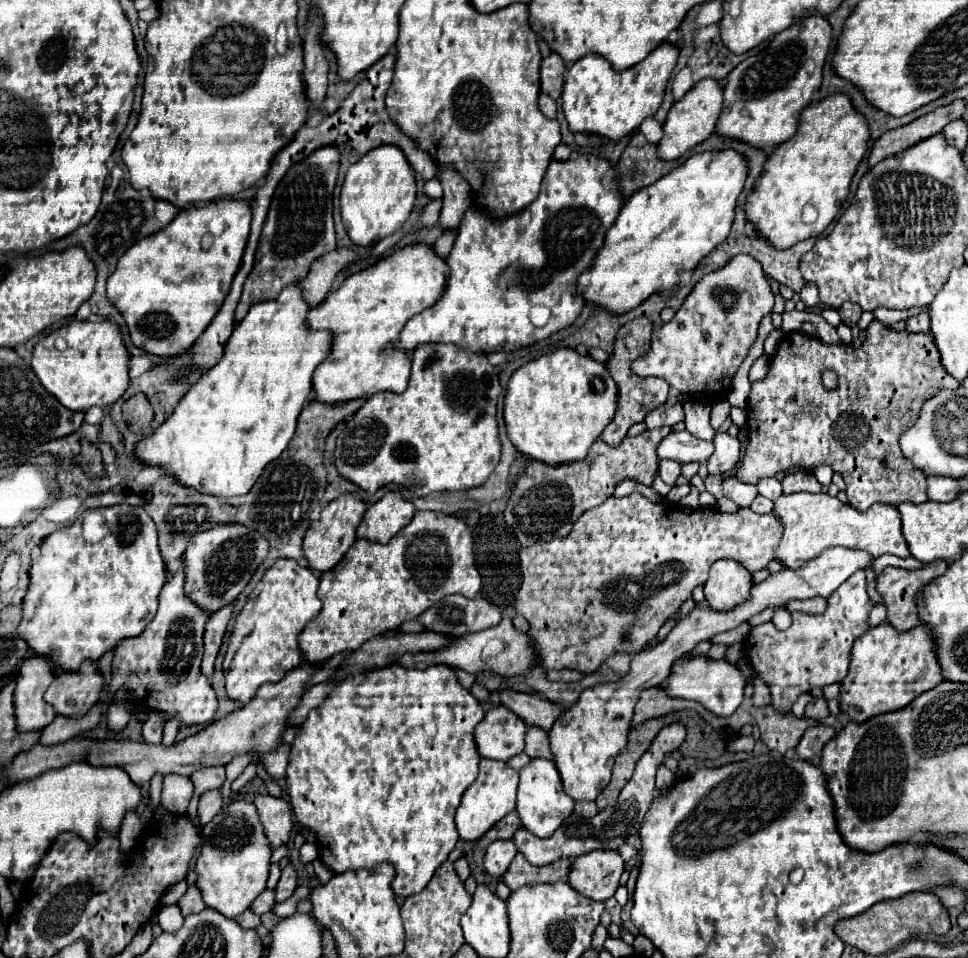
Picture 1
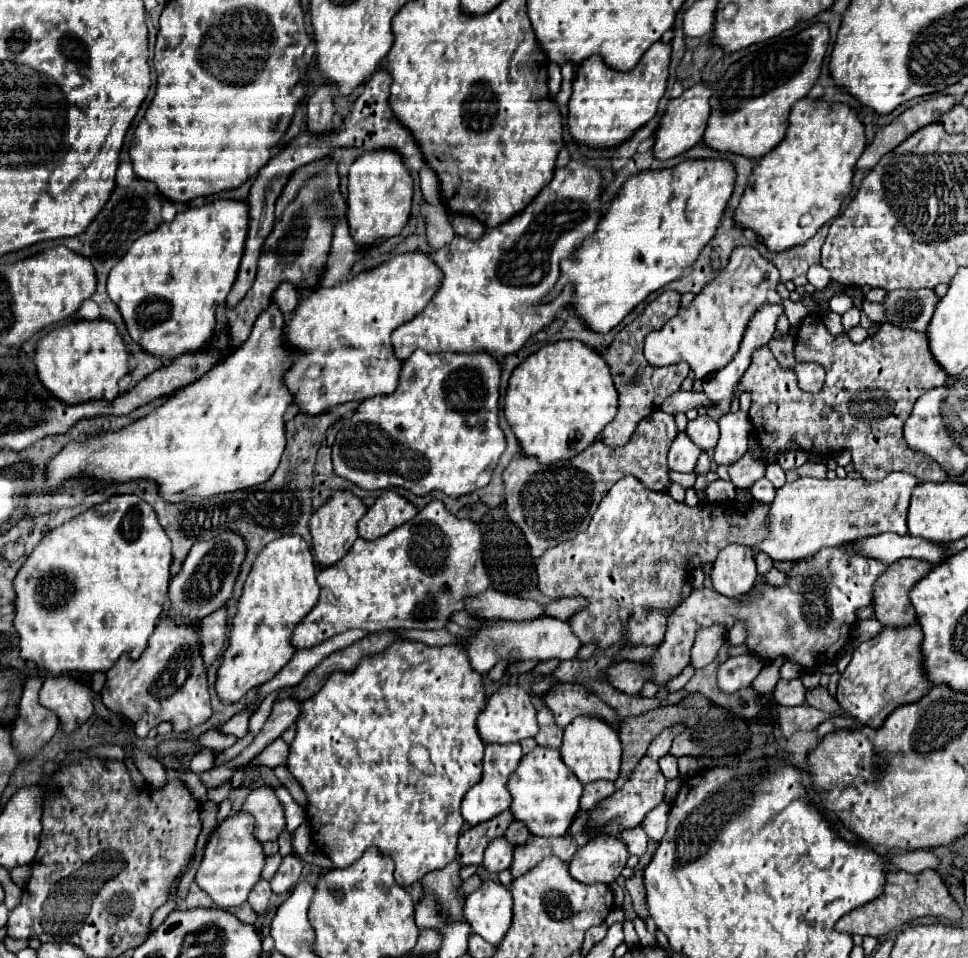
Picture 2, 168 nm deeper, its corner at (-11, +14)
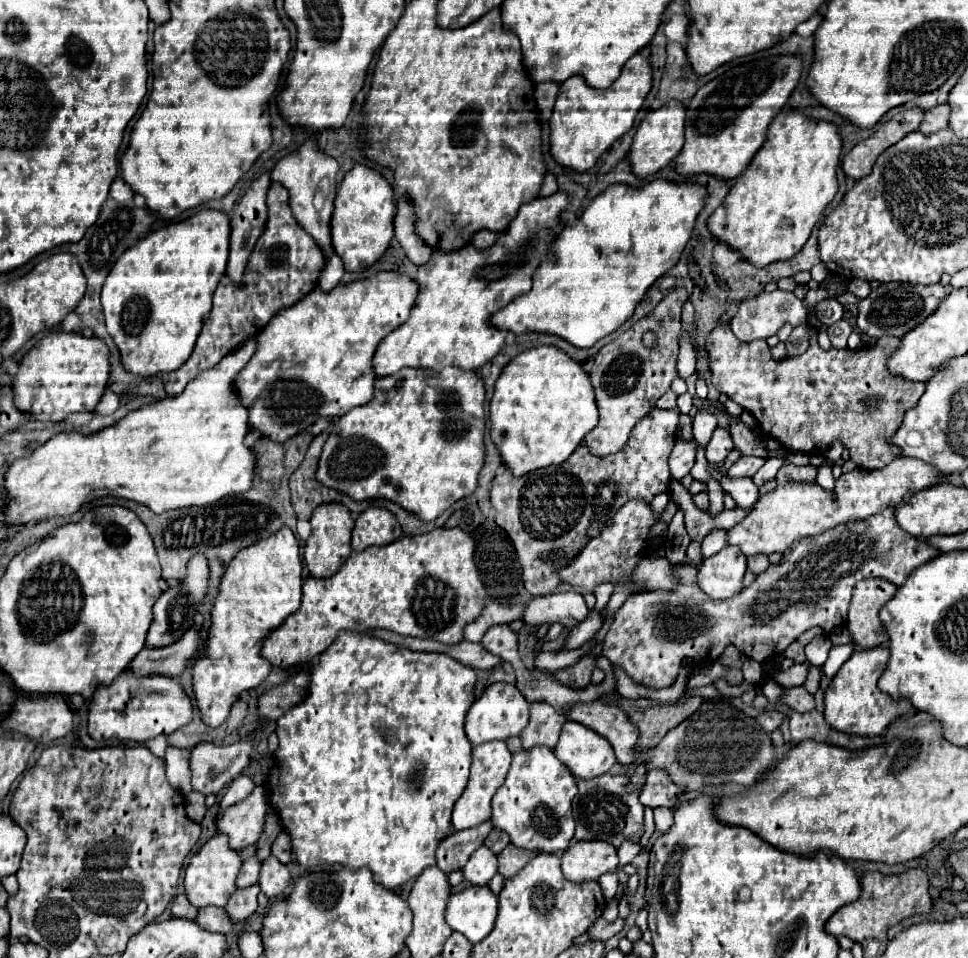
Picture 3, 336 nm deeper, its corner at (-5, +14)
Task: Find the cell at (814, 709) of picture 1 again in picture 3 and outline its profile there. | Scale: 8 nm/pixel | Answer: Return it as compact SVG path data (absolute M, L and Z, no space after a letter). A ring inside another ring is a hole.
M791 687L791 689L785 689L785 695L783 695L783 703L787 703L791 709L799 711L799 713L805 713L805 711L813 711L815 709L815 699L811 693L805 691L805 687Z

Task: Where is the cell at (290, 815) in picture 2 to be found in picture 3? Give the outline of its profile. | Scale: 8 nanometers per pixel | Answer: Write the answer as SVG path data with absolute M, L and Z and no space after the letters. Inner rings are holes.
M239 775L239 777L231 783L229 791L225 793L225 797L221 799L221 803L219 803L219 811L215 820L217 821L221 815L223 815L223 811L227 811L231 805L235 805L235 803L243 801L243 799L245 799L253 789L255 789L253 779L251 779L251 777L247 777L247 775Z

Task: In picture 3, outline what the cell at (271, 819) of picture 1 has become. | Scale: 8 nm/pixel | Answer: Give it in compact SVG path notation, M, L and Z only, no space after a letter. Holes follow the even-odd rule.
M255 787L255 791L229 807L225 815L217 823L217 831L229 835L229 845L233 849L243 849L247 845L253 845L259 841L263 829L265 829L265 817L267 817L267 797L263 787Z

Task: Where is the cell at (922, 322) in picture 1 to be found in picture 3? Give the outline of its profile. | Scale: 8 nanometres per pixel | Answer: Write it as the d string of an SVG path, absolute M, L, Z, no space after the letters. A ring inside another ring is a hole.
M883 283L877 289L871 291L869 297L861 299L857 303L859 317L857 325L863 333L871 337L883 337L883 335L895 335L903 337L905 333L913 331L921 321L925 321L941 303L941 299L949 293L947 287L941 283L935 285L913 285L913 283Z

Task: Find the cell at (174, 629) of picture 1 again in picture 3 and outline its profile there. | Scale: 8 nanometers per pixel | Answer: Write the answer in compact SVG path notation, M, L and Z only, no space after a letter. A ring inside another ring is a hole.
M125 669L125 673L121 673L121 677L113 681L113 685L99 685L99 689L93 693L93 699L89 705L89 735L97 741L99 739L129 739L135 743L147 743L149 739L157 735L169 735L177 731L179 727L191 723L193 715L195 715L195 707L189 695L185 693L179 677L165 677L165 675L137 677L135 673L129 673L129 669Z

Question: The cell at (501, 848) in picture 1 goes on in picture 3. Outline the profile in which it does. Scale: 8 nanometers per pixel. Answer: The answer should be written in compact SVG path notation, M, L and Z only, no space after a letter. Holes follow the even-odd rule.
M485 845L479 847L463 867L463 877L473 885L487 885L495 873L497 873L497 855L489 853Z

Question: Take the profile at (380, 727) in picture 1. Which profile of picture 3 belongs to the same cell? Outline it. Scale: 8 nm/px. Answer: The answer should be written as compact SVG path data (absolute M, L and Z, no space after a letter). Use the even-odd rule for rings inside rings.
M341 633L329 649L325 649L313 663L313 675L309 683L309 691L305 701L297 703L285 715L277 719L277 735L279 735L279 749L275 753L275 765L271 775L265 783L265 791L269 803L277 809L285 831L291 835L291 845L295 859L305 865L323 865L323 863L339 863L341 867L361 869L369 867L375 875L375 881L387 889L395 889L405 885L407 881L415 879L425 867L435 865L435 851L437 845L451 833L451 809L455 801L461 797L463 789L469 781L469 767L471 767L471 741L463 731L463 721L469 707L475 701L475 671L471 667L461 665L459 661L451 659L445 653L425 653L425 651L411 651L401 645L387 643L377 637L369 637L363 633Z

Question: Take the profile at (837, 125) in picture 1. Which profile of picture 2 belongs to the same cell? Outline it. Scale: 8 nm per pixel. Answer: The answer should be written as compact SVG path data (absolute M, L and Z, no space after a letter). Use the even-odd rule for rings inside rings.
M807 97L797 101L789 113L785 139L755 163L733 221L755 231L773 253L809 241L839 213L843 199L851 193L853 169L865 145L865 127L847 105L829 105ZM805 215L811 219L803 221Z

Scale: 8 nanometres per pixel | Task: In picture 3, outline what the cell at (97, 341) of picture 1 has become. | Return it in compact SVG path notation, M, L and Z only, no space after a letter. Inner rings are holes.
M51 331L39 343L35 343L29 353L23 357L21 367L15 375L13 389L15 389L15 403L21 411L29 411L29 415L37 421L61 421L69 413L79 411L95 411L97 403L101 401L107 381L109 381L109 347L95 335L85 337L83 333L67 333L67 331Z

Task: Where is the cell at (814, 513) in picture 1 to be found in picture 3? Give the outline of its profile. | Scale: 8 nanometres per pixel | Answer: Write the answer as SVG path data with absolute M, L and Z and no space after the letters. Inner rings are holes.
M901 457L891 461L887 467L877 471L855 469L851 473L843 473L831 491L823 489L817 483L787 483L777 485L773 491L765 493L749 511L749 515L727 531L727 541L737 545L743 555L771 555L785 553L789 545L801 537L821 535L837 525L845 525L849 521L865 521L879 513L879 509L897 509L903 503L903 495L911 489L921 489L937 483L941 473L913 457Z

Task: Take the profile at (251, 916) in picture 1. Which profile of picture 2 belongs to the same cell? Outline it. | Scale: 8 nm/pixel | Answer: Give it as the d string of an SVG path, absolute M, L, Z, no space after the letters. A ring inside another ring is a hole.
M243 903L243 905L239 905L239 907L235 907L235 909L229 909L239 921L243 921L243 923L255 923L257 921L257 913L247 905L247 903Z

